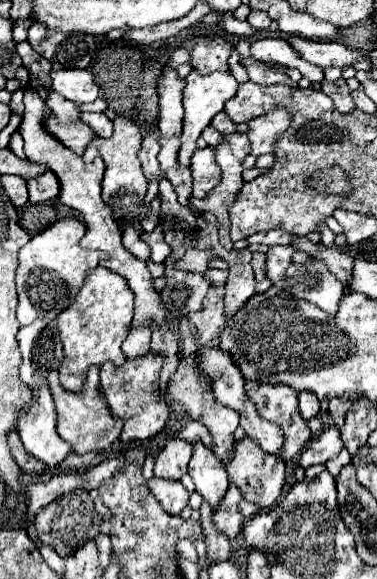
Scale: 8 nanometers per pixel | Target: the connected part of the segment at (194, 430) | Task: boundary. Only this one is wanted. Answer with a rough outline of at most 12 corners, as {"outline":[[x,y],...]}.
{"outline":[[190,421],[180,433],[186,441],[200,437],[202,441],[212,439],[208,429]]}

